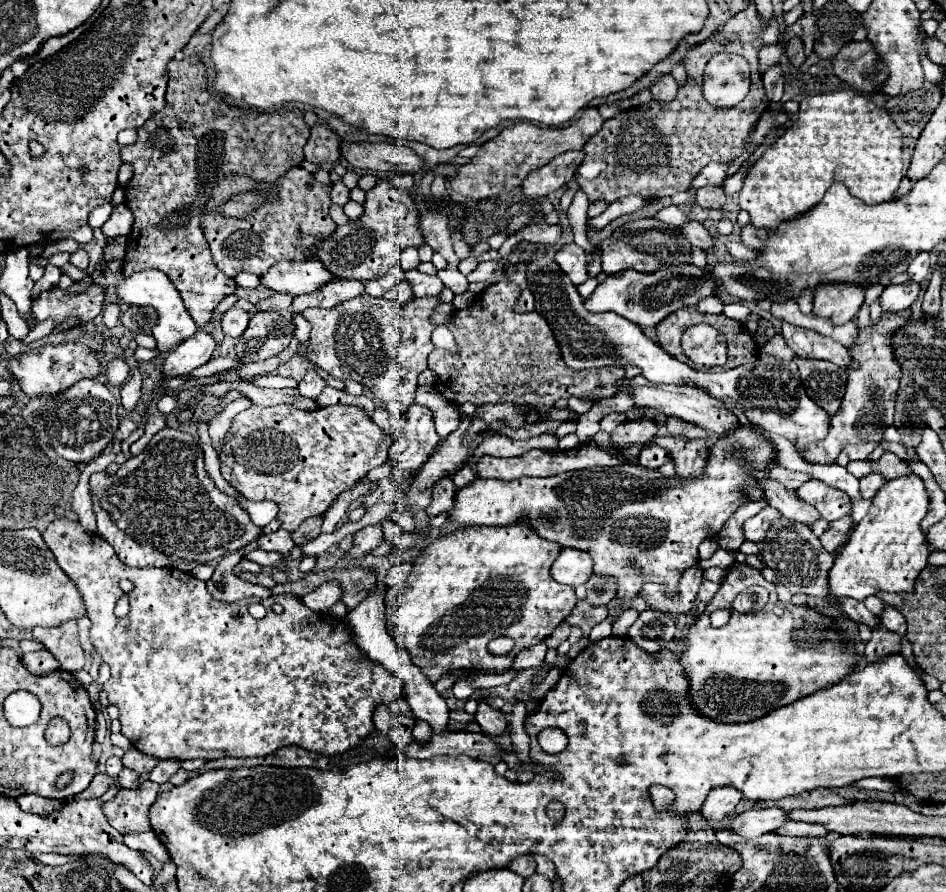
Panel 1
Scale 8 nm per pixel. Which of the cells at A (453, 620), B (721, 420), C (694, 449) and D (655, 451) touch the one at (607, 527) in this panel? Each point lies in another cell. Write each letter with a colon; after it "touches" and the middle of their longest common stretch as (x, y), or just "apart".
A: touches (518, 522)
B: touches (725, 434)
C: touches (703, 468)
D: touches (646, 467)

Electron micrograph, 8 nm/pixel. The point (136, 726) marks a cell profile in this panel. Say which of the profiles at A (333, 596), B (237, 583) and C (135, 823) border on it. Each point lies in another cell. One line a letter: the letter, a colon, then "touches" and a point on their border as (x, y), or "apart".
A: touches (311, 609)
B: touches (234, 601)
C: apart

